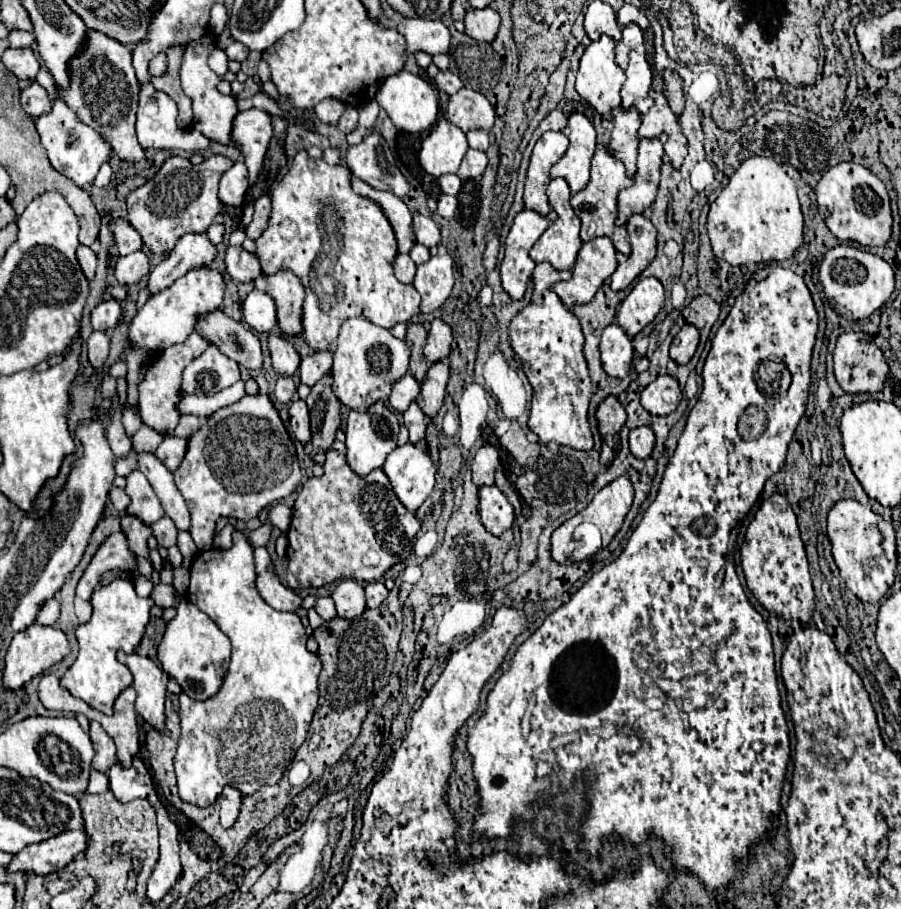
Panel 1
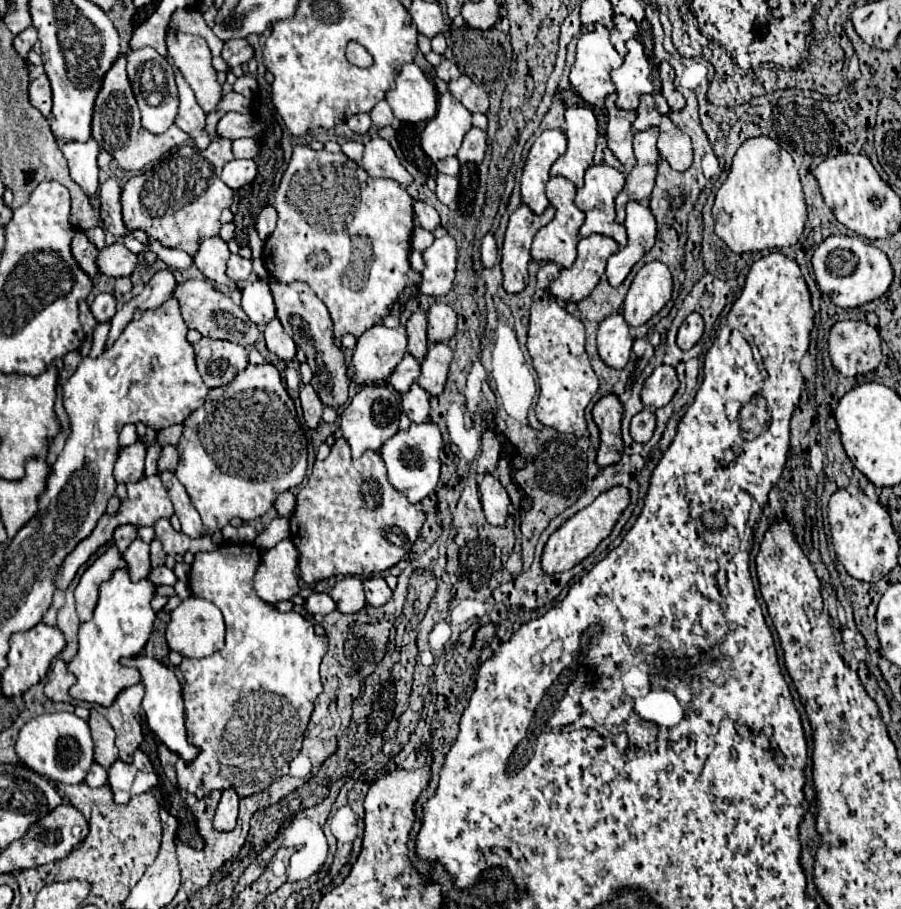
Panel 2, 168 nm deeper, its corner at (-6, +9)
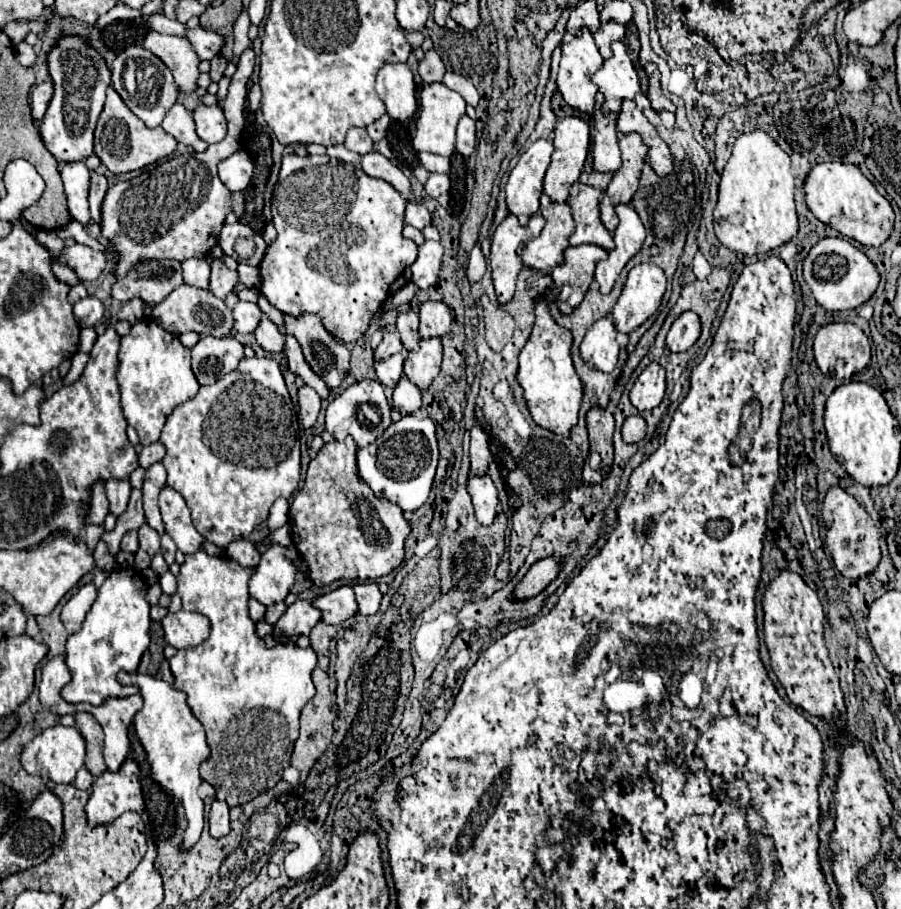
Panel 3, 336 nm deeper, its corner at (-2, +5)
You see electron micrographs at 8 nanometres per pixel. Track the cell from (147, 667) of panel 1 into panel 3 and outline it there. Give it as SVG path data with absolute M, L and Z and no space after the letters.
M121 671L117 679L123 685L139 685L139 693L145 701L143 709L135 715L135 731L141 741L141 745L147 751L147 759L151 763L151 775L153 779L169 791L173 797L179 797L179 801L185 807L189 827L183 837L183 847L189 849L191 845L197 843L203 825L205 825L205 811L203 811L203 801L197 795L197 787L201 785L199 777L199 767L201 763L209 757L209 747L205 741L205 731L203 725L195 719L187 705L187 695L183 691L177 691L173 685L169 685L163 679L157 679L149 673L127 673Z

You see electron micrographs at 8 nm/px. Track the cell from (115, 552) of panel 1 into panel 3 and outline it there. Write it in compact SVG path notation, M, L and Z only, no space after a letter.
M85 583L79 587L79 591L65 603L63 611L61 611L61 621L67 623L67 621L77 621L81 623L85 619L85 615L89 613L93 601L97 599L97 587L95 583Z

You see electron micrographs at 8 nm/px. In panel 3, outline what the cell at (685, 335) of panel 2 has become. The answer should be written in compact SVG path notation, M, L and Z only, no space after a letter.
M685 311L671 325L669 335L667 335L667 347L673 353L683 353L699 339L699 335L701 335L699 317L693 311Z

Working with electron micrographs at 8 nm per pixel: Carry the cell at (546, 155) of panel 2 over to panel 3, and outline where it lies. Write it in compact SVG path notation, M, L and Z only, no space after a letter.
M549 139L535 141L517 161L507 181L507 207L527 225L531 215L539 211L539 197L543 193L543 177L551 163L553 143Z

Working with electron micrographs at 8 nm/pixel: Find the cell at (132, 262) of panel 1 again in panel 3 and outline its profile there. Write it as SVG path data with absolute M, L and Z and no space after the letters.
M85 245L67 247L63 253L63 263L75 269L81 281L95 281L107 265L107 257L101 251L95 251Z

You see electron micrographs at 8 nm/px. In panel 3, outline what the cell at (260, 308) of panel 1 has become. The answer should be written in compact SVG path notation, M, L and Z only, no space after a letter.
M239 301L233 307L233 317L235 317L235 331L237 333L253 333L261 321L263 311L257 307L257 303L245 303Z

